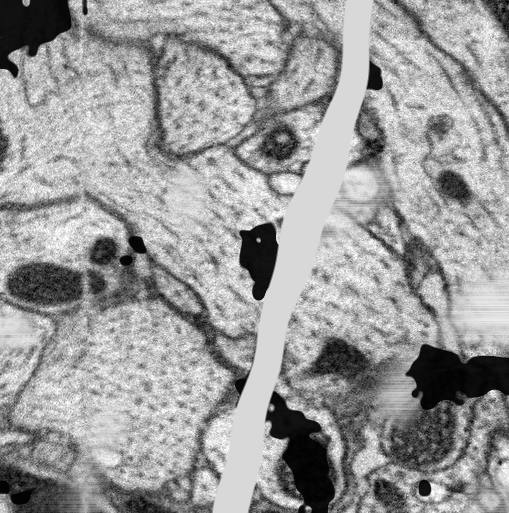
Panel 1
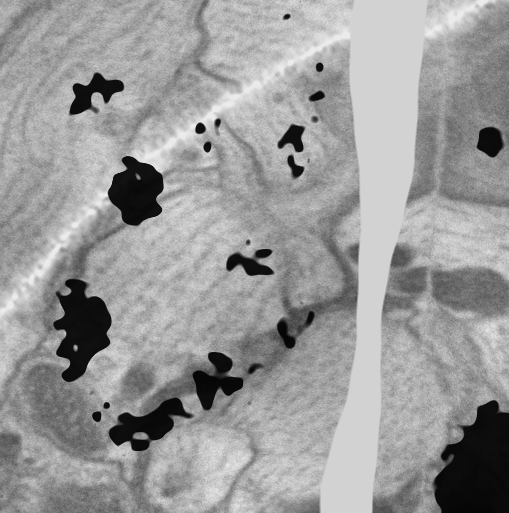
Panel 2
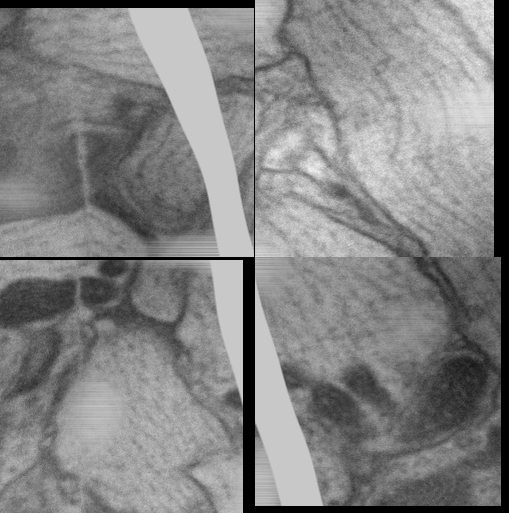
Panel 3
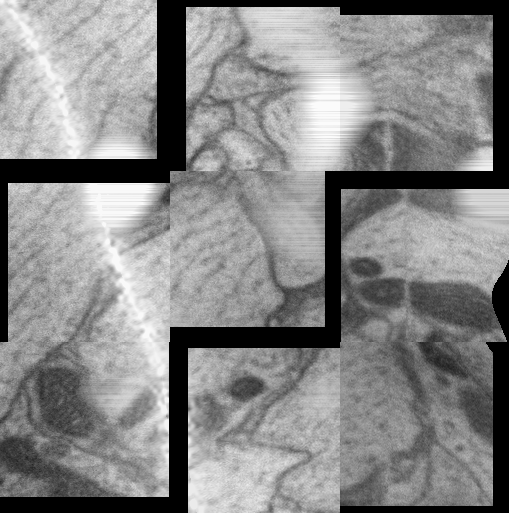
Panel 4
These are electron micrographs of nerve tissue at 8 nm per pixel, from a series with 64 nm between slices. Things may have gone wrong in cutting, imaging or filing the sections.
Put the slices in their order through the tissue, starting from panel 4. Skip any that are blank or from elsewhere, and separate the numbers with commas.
4, 3, 2, 1

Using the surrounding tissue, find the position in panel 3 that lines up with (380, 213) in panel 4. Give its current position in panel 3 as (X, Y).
(112, 216)

